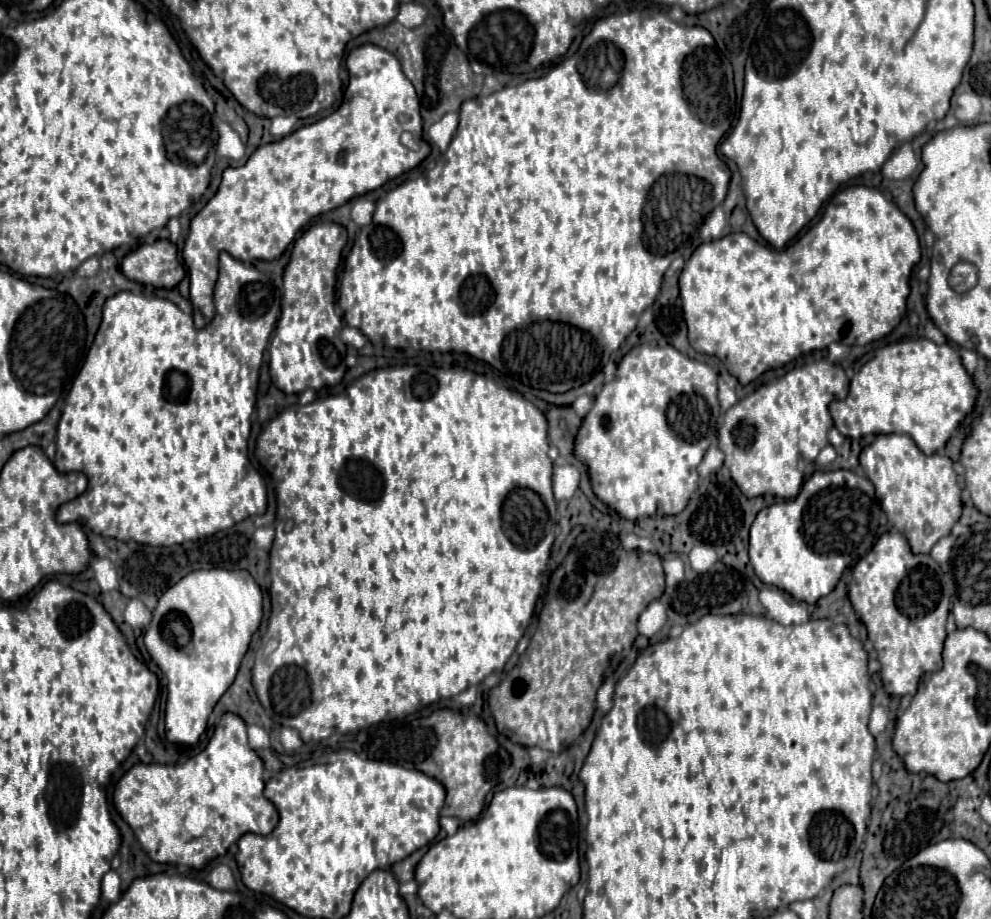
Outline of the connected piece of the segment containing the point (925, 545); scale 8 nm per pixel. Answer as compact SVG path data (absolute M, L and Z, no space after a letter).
M877 435L859 455L859 465L875 487L891 525L895 525L909 541L913 553L929 553L961 517L961 487L953 471L953 461L943 455L925 455L909 435Z

